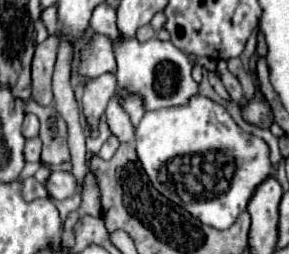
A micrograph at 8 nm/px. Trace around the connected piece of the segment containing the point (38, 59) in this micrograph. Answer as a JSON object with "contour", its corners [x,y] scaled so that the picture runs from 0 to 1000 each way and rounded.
{"contour":[[[197,134],[163,142],[163,157],[128,173],[128,197],[121,197],[107,386],[149,417],[170,417],[183,394],[176,299],[183,299],[183,268],[190,268],[190,236],[197,236],[197,197],[204,197]]]}

